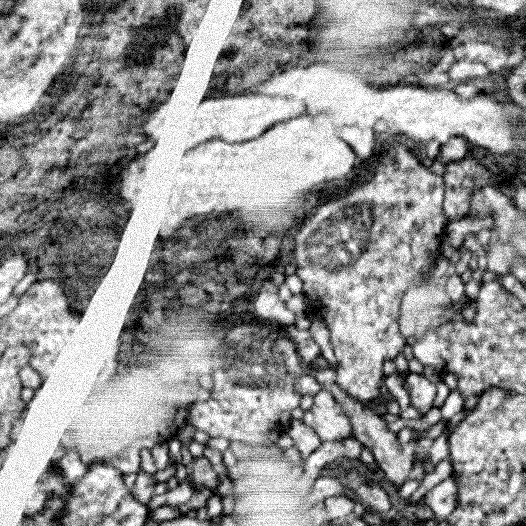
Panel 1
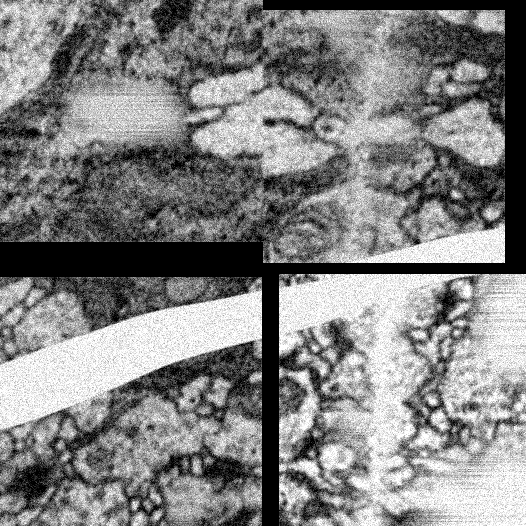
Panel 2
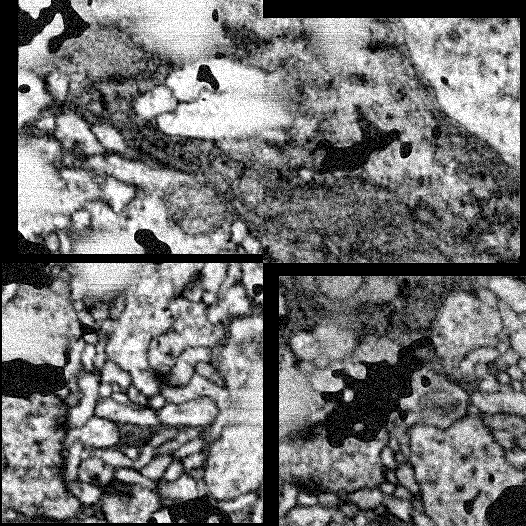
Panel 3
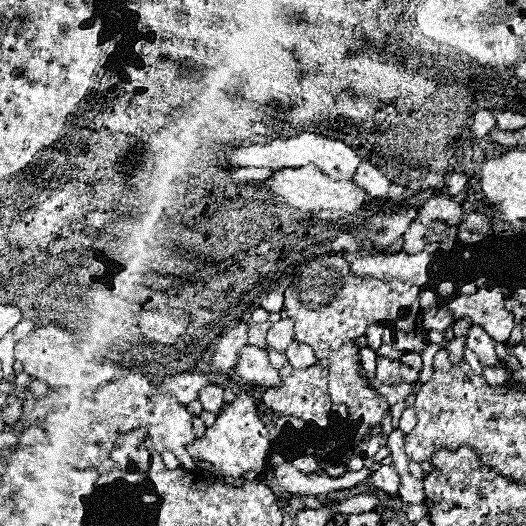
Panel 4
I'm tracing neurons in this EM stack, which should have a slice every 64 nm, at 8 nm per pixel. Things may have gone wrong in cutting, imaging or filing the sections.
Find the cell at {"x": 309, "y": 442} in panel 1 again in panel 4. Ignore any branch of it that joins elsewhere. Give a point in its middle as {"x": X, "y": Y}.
{"x": 297, "y": 485}

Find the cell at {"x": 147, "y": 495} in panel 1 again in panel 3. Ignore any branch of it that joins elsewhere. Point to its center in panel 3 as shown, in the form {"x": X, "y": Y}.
{"x": 404, "y": 473}

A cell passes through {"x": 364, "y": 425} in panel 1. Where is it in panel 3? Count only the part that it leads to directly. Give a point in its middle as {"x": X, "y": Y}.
{"x": 182, "y": 371}

